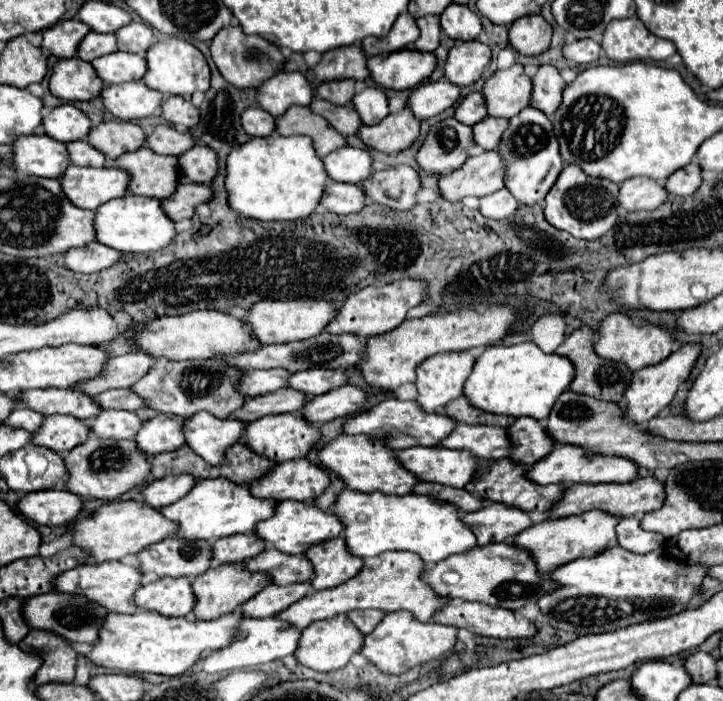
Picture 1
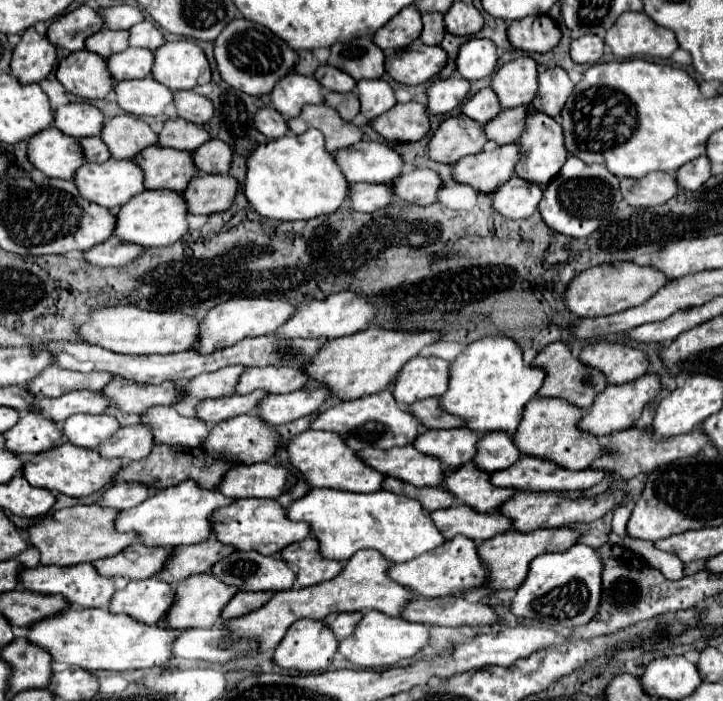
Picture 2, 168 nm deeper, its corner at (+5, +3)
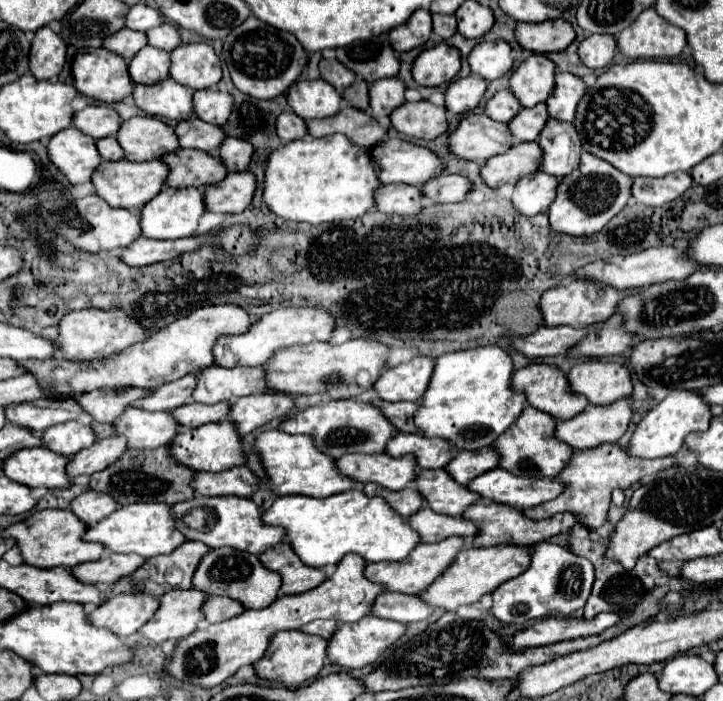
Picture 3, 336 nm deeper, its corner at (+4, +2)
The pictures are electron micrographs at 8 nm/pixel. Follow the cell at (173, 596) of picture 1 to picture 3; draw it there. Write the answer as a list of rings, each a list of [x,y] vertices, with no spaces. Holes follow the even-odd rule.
[[[118,594],[104,600],[94,612],[88,614],[90,624],[106,628],[124,638],[140,630],[158,608],[158,600],[146,594]]]

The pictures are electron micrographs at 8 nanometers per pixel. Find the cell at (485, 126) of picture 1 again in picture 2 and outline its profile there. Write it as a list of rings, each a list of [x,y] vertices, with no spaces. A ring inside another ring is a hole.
[[[517,107],[517,109],[503,109],[495,119],[483,125],[485,135],[489,141],[495,141],[497,145],[515,143],[521,135],[521,125],[525,119],[525,113],[529,107]]]

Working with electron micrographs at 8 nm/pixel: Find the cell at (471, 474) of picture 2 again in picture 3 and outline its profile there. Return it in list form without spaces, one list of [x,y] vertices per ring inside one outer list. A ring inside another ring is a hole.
[[[418,470],[416,488],[426,506],[446,516],[462,516],[470,504],[480,500],[478,494],[454,482],[444,470]]]

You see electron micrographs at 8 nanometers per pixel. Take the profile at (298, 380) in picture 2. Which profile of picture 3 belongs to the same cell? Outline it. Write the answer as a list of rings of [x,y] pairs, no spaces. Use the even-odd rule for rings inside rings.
[[[210,366],[202,372],[196,372],[196,386],[192,392],[192,400],[202,404],[218,404],[218,402],[234,402],[234,398],[258,392],[266,392],[262,366],[258,368]]]

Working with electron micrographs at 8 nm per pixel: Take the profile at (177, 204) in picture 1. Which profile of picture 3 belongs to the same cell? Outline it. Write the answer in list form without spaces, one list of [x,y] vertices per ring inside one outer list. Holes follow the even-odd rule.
[[[252,172],[228,174],[222,182],[206,186],[206,206],[210,212],[238,214],[250,206],[256,190],[256,178]]]

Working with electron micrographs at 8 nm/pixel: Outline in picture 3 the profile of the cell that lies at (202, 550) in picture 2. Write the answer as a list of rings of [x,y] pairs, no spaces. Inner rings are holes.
[[[184,542],[182,546],[178,546],[174,552],[158,556],[158,558],[148,558],[138,570],[134,570],[132,574],[116,580],[112,584],[112,590],[108,592],[110,596],[116,596],[120,592],[130,592],[130,594],[150,594],[154,598],[160,598],[162,594],[180,588],[180,590],[188,590],[192,588],[192,576],[194,570],[198,566],[198,562],[202,560],[202,556],[208,552],[208,546],[202,546],[202,542]]]

